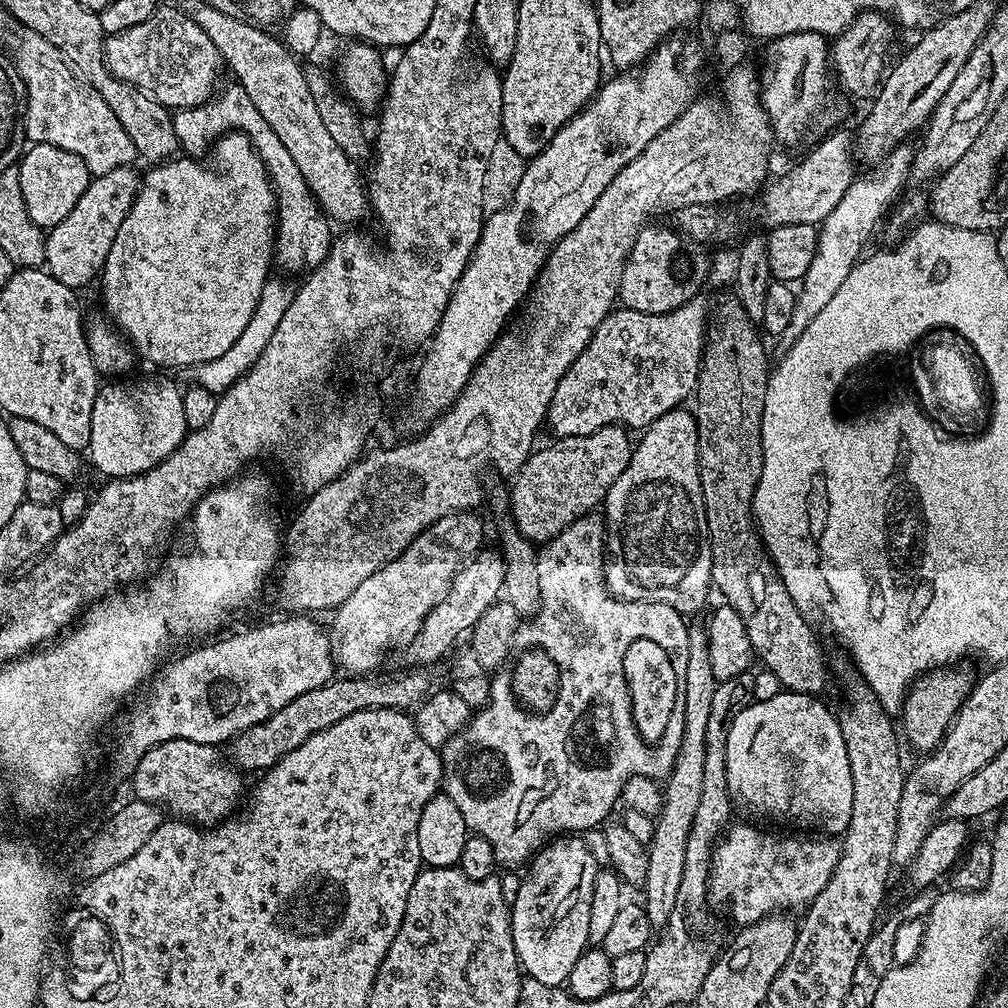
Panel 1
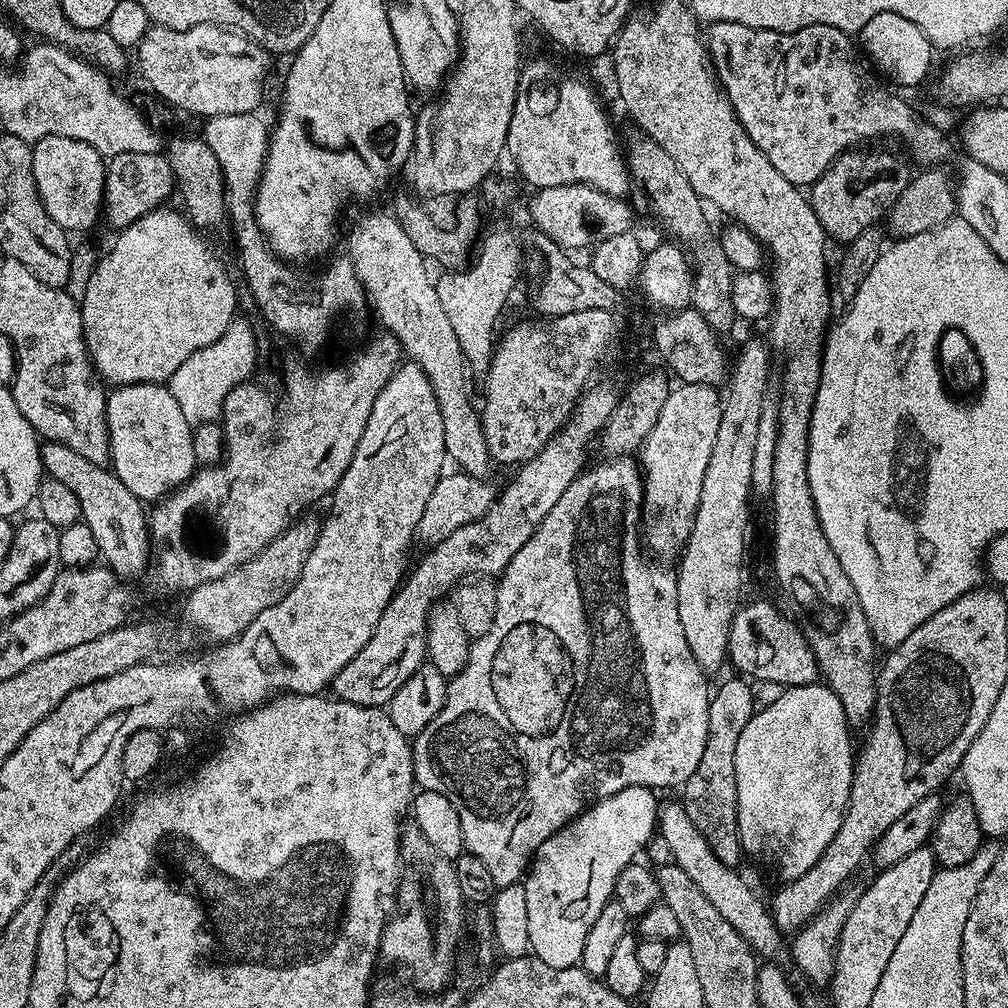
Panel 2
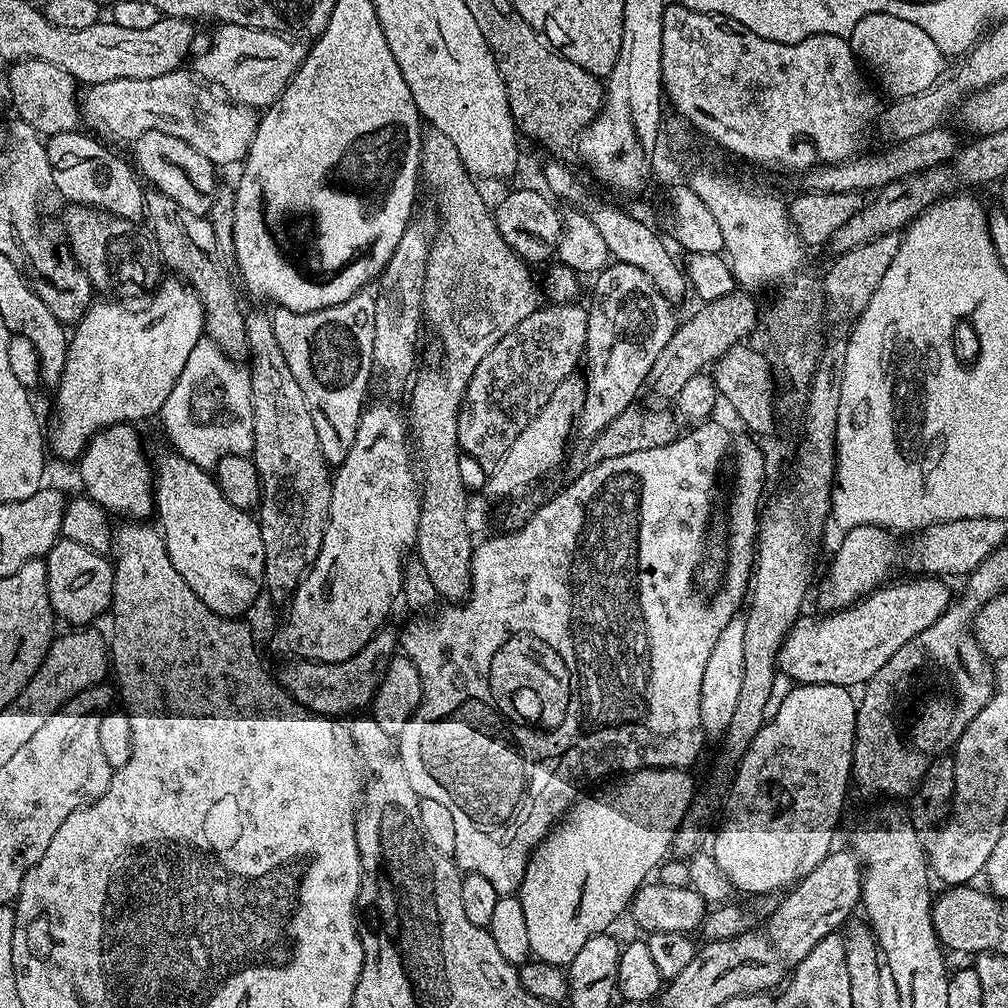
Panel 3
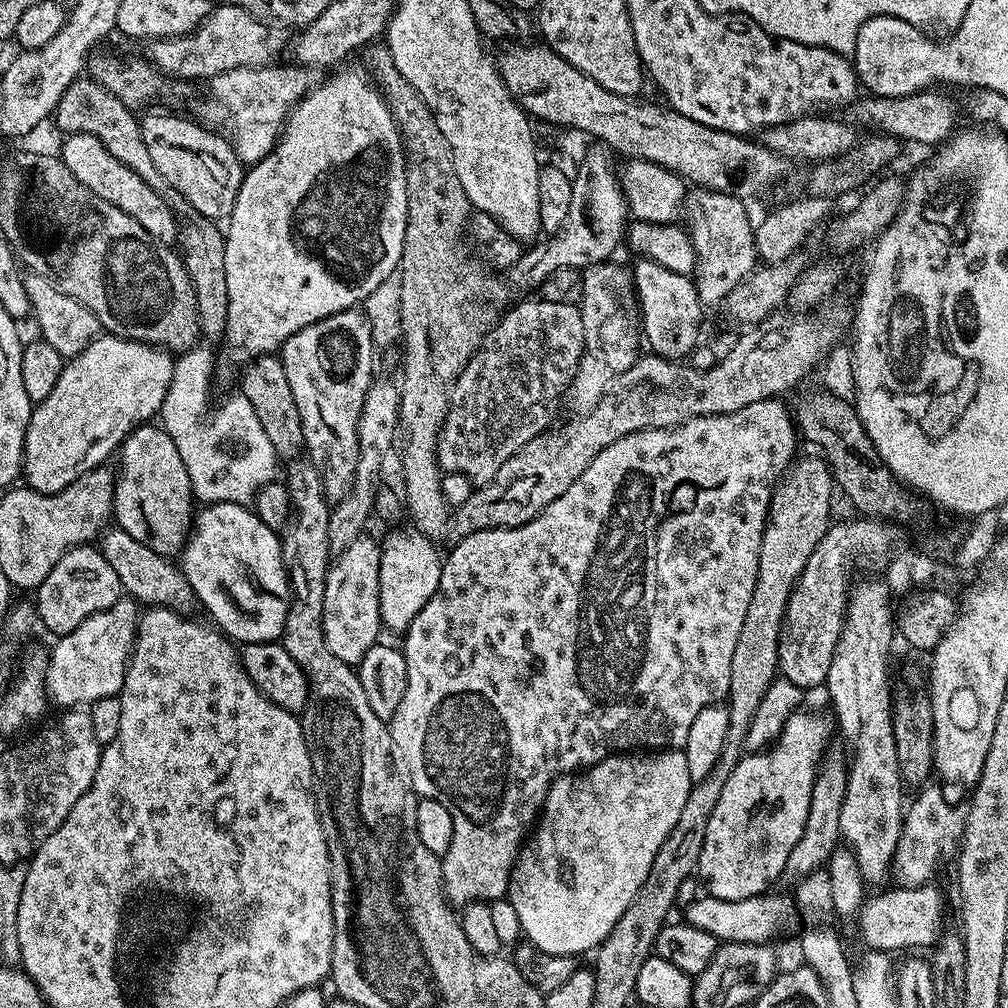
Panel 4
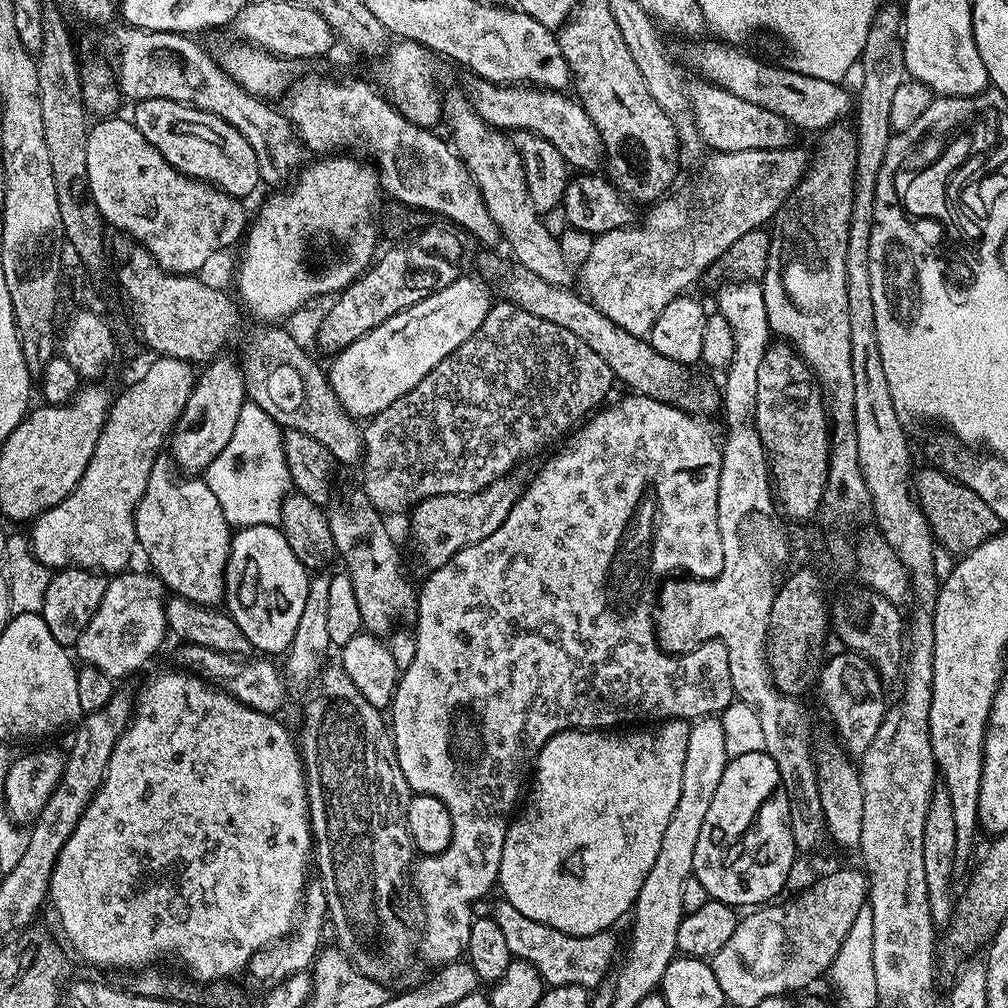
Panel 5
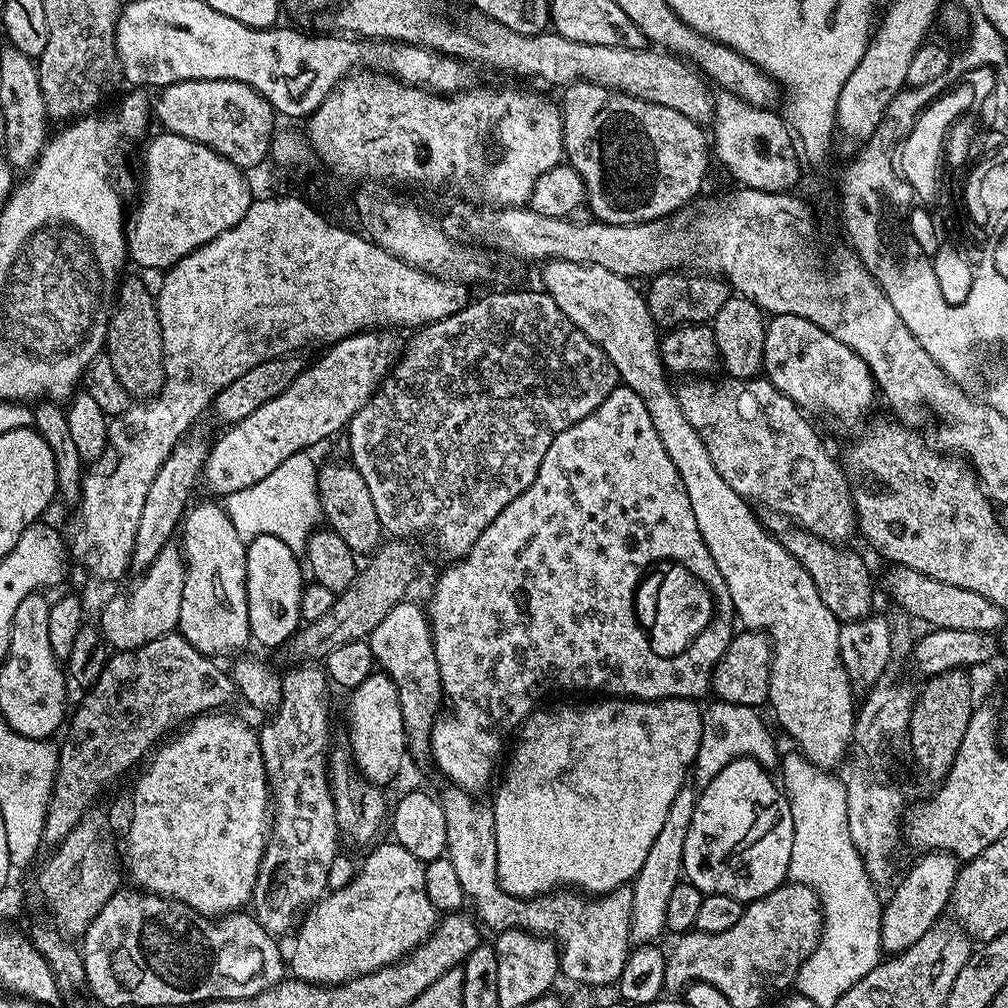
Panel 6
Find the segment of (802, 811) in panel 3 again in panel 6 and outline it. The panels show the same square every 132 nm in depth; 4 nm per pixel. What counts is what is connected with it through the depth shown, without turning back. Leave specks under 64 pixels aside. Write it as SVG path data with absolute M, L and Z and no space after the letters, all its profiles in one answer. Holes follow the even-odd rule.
M740 759L730 762L728 766L712 782L703 785L699 789L696 805L694 806L694 818L690 822L690 830L686 834L686 846L684 847L684 871L686 880L697 887L700 892L709 896L714 894L726 894L730 898L741 902L760 900L766 894L770 894L775 888L789 879L788 867L790 866L790 850L794 846L794 818L791 817L791 806L788 797L782 791L781 785L774 779L767 767L759 764L754 759Z

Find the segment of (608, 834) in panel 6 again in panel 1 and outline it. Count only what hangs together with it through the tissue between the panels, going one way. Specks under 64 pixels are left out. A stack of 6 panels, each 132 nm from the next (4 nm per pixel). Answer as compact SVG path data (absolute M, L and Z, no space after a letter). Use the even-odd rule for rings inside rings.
M561 834L549 840L527 868L518 896L510 903L514 950L527 979L558 988L589 947L590 898L598 863L579 835Z

